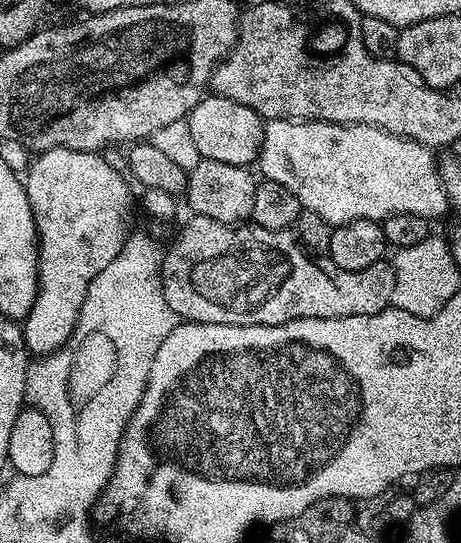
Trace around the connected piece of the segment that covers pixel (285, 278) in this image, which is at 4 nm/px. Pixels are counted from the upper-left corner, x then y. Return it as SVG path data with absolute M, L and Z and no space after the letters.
M194 215L186 223L186 228L178 235L178 240L169 248L165 248L162 257L162 288L164 299L174 310L179 320L188 323L215 323L216 325L280 325L293 319L335 319L336 317L360 317L380 313L385 307L391 306L392 285L396 285L393 266L389 262L373 263L368 269L340 269L329 257L315 257L307 252L306 248L298 242L297 238L289 230L269 231L263 227L253 225L234 226L220 221L212 221L208 217Z

